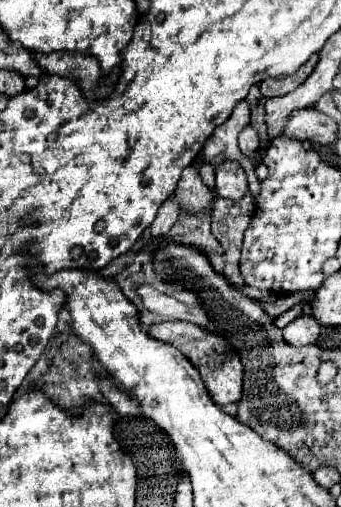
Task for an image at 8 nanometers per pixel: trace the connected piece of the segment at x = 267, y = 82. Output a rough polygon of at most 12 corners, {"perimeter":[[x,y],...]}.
{"perimeter":[[313,54],[295,74],[265,78],[259,84],[265,98],[295,90],[313,72]]}

